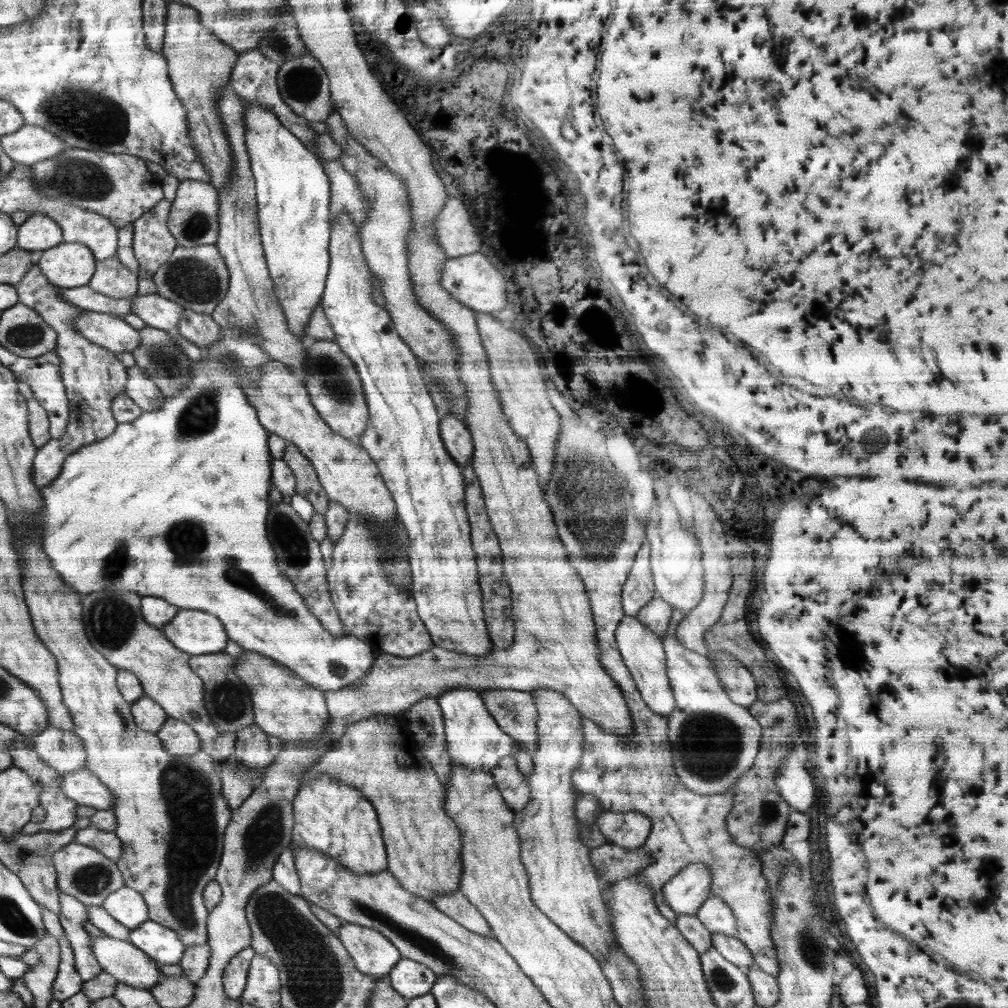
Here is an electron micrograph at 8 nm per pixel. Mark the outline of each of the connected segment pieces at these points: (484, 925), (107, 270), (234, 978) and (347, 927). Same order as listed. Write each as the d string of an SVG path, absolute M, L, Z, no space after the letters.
M456 890L454 894L436 896L436 898L432 898L432 904L464 928L482 936L491 936L492 931L488 921L460 890Z
M114 256L98 262L94 278L87 286L94 292L110 298L130 298L137 295L138 283L137 274L128 270Z
M248 945L226 965L223 976L223 989L230 998L240 1000L246 986L247 974L254 955L254 949Z
M344 923L337 937L365 975L381 978L403 957L399 950L376 930L354 923Z

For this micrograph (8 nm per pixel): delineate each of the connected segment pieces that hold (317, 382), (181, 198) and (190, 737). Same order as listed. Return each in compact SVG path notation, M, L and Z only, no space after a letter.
M308 341L304 370L308 374L304 378L305 387L318 415L332 431L344 438L357 441L368 427L368 405L352 359L348 358L334 341Z
M197 180L179 181L176 196L171 202L167 226L178 246L194 248L215 244L219 233L219 192L209 182Z
M168 717L162 728L155 732L163 748L173 756L191 756L201 749L198 733L185 722Z

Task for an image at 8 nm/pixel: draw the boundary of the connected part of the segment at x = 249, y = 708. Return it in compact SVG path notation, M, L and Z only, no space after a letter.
M225 652L191 655L189 665L204 683L204 707L212 724L216 725L216 731L236 733L255 723L250 689L234 672L236 657Z

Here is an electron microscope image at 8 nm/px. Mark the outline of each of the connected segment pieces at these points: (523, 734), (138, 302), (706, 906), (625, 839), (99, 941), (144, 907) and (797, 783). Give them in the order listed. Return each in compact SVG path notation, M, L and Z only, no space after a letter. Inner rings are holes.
M481 690L482 700L498 726L517 742L537 745L538 710L531 692L517 690Z
M155 294L140 295L135 299L132 313L150 327L166 332L176 331L182 320L182 306Z
M718 896L708 897L696 912L696 918L712 933L735 937L738 922L731 908Z
M606 811L596 820L595 826L608 842L622 848L640 848L650 836L652 822L638 812Z
M105 937L92 938L92 953L102 970L130 986L152 988L163 976L160 967L150 955L130 941Z
M127 886L112 892L100 906L129 929L139 927L150 918L150 906L142 894Z
M790 750L788 755L780 762L775 774L775 785L783 800L794 811L806 812L814 802L814 786L812 778L806 770L808 760L805 752L800 756Z

